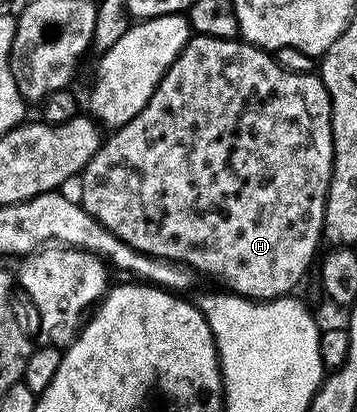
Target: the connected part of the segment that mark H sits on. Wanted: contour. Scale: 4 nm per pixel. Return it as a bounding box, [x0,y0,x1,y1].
[77,36,333,301]

